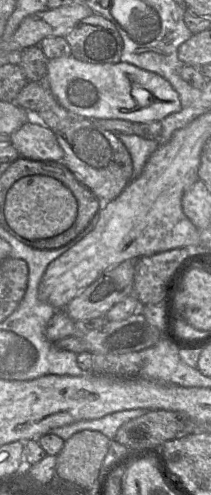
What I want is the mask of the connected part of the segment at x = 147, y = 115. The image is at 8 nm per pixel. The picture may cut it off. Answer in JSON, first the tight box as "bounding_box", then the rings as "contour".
{"bounding_box":[45,55,181,123],"contour":[[[73,55],[49,60],[45,82],[56,101],[69,112],[91,120],[122,119],[133,123],[161,121],[181,110],[179,94],[162,76],[120,61],[94,64]]]}

